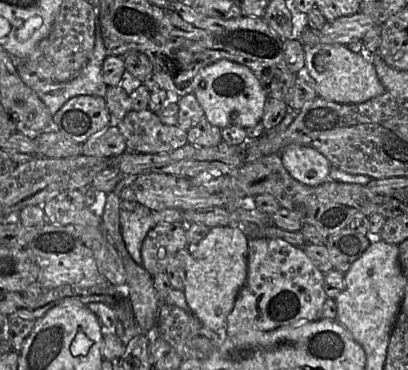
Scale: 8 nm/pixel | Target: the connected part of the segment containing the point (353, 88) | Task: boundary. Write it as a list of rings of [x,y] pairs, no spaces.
[[[304,44],[305,66],[304,80],[310,82],[315,88],[318,97],[340,104],[358,104],[386,93],[380,82],[375,66],[360,53],[350,51],[341,44]]]

